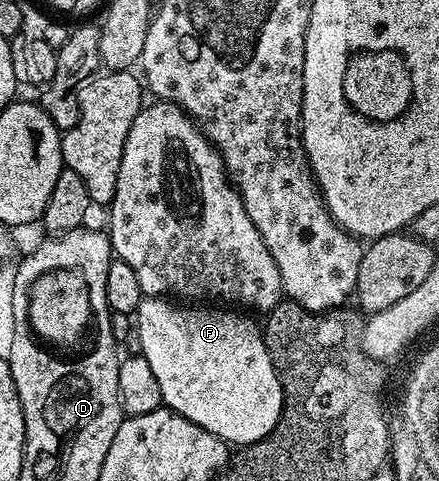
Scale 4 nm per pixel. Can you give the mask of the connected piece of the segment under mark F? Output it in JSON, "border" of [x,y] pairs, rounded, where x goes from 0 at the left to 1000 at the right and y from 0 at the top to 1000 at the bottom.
{"border":[[[330,620],[319,626],[319,636],[305,651],[308,663],[319,663],[319,676],[312,672],[305,682],[308,696],[319,696],[319,723],[314,723],[314,732],[317,738],[333,744],[333,753],[342,753],[342,769],[351,769],[351,786],[360,786],[360,811],[369,811],[371,846],[390,848],[394,857],[403,857],[415,869],[460,886],[460,894],[487,902],[522,927],[563,927],[588,919],[597,911],[606,911],[620,900],[633,869],[642,861],[647,827],[638,788],[624,769],[624,753],[615,744],[610,721],[601,709],[595,676],[585,667],[581,674],[572,665],[572,661],[576,663],[572,655],[558,653],[547,644],[522,644],[510,636],[410,636],[419,640],[399,640],[392,632],[399,630],[383,620]]]}

